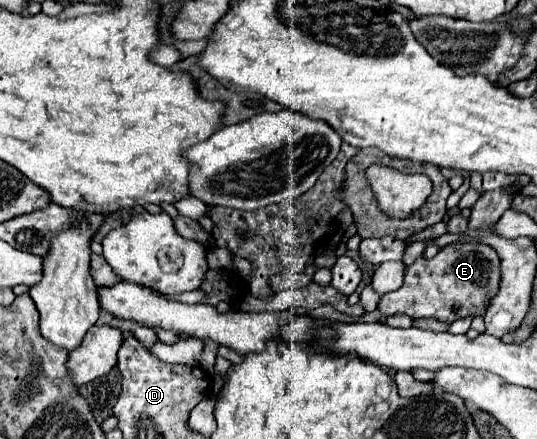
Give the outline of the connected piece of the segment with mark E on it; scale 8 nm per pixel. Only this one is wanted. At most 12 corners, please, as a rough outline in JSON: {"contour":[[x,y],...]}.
{"contour":[[449,244],[405,268],[383,318],[483,316],[501,284],[489,244]]}

